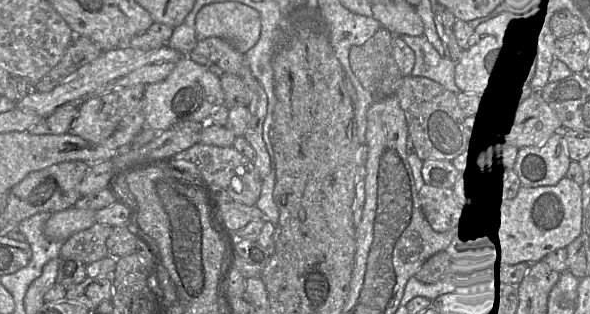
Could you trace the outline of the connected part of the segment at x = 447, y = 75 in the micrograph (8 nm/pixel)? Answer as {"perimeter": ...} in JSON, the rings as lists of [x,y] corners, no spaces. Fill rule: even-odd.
{"perimeter":[[[424,34],[400,36],[415,53],[412,76],[427,77],[442,84],[448,90],[459,92],[455,81],[456,62],[440,55]]]}

